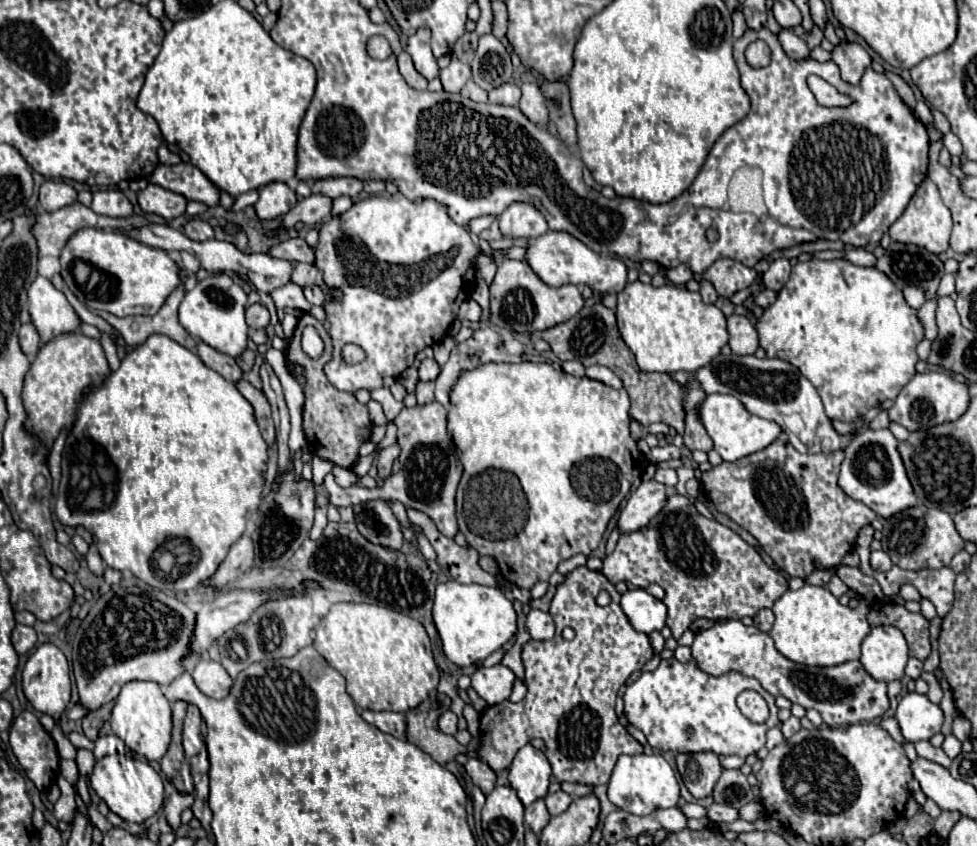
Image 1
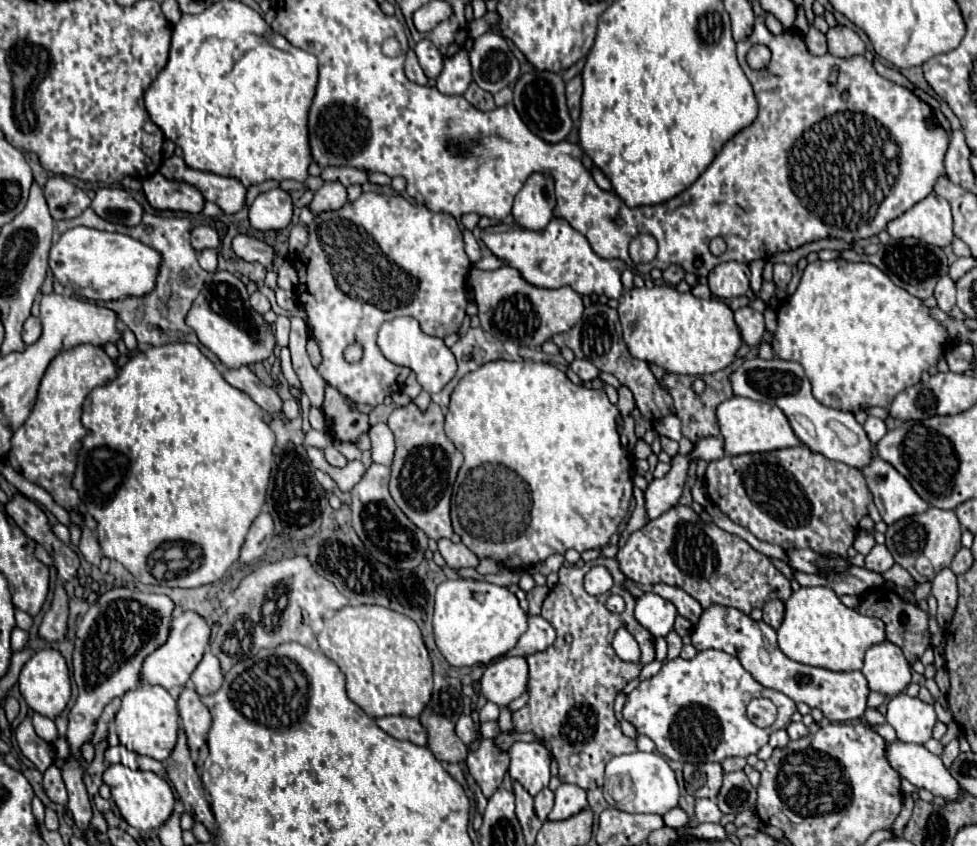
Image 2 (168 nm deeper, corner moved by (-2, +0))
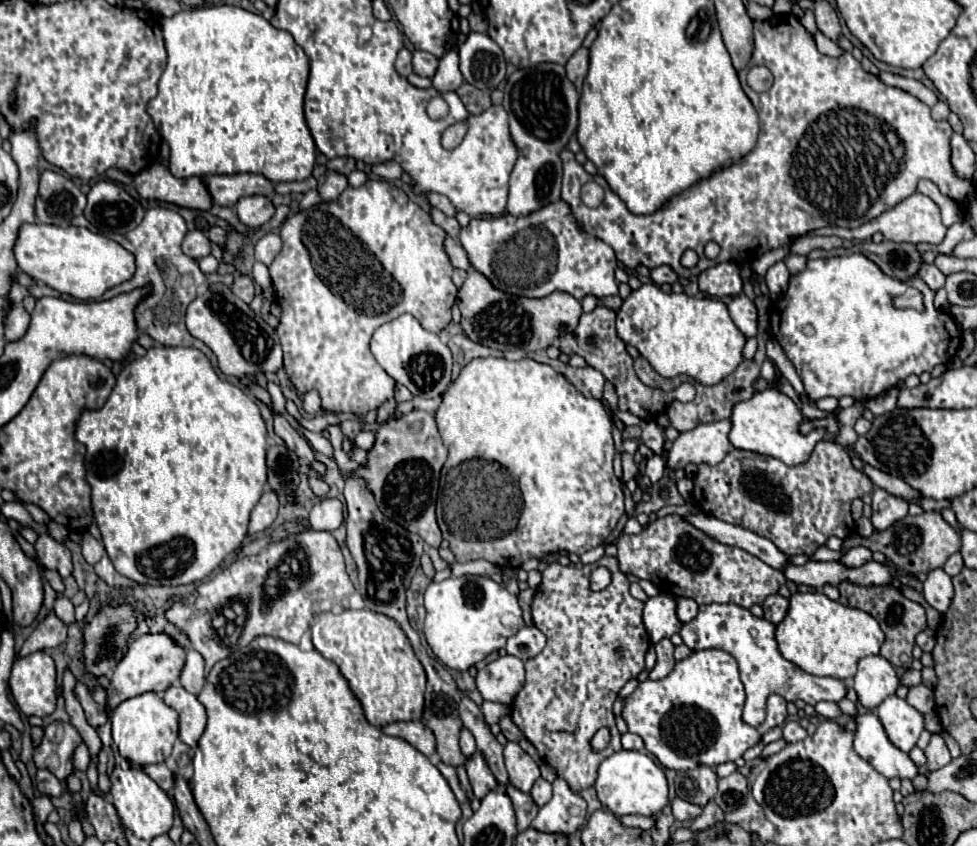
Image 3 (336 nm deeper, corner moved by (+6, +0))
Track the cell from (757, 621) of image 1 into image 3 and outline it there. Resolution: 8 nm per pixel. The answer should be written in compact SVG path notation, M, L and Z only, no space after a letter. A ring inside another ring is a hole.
M769 595L763 603L763 611L765 611L765 619L771 621L773 625L781 623L781 619L785 617L789 609L789 599L781 597L781 595Z

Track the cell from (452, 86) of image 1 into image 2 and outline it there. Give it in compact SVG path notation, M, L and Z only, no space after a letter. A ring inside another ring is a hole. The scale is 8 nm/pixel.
M465 49L445 59L445 67L437 77L437 89L445 95L463 95L471 83L471 65Z

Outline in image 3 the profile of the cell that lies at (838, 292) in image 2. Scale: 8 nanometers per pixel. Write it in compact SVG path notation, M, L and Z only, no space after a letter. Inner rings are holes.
M861 253L809 261L805 271L791 277L789 289L783 297L783 309L779 311L779 325L773 337L779 341L783 353L793 363L805 385L805 393L811 399L841 399L849 395L855 401L867 401L891 387L897 387L897 383L905 381L905 377L931 371L935 365L947 363L955 355L955 347L959 349L961 345L959 325L955 325L951 315L933 307L935 293L931 293L931 289L927 289L919 277L915 277L913 287L921 291L925 309L897 309L893 299L905 293L905 285L891 281L891 277L887 277L873 261L867 261L867 257Z

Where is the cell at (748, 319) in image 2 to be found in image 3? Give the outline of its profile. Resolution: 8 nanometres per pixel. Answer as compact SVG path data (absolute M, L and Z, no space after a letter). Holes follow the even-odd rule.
M743 293L733 297L731 303L727 305L731 319L735 321L735 325L741 329L741 333L745 337L755 337L757 333L757 309L753 305L753 301L749 301Z

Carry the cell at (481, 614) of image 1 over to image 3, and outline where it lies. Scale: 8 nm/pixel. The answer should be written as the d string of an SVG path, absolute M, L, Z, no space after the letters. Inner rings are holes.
M477 575L449 577L441 583L431 581L425 591L425 609L423 631L431 651L443 665L459 671L473 667L493 651L503 651L505 641L525 625L517 597L505 585Z

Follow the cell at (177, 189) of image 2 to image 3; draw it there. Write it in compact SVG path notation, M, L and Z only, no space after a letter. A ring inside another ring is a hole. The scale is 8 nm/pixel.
M159 163L137 173L135 187L139 195L149 201L165 201L179 207L203 211L207 211L213 205L201 177L173 177L173 173Z

